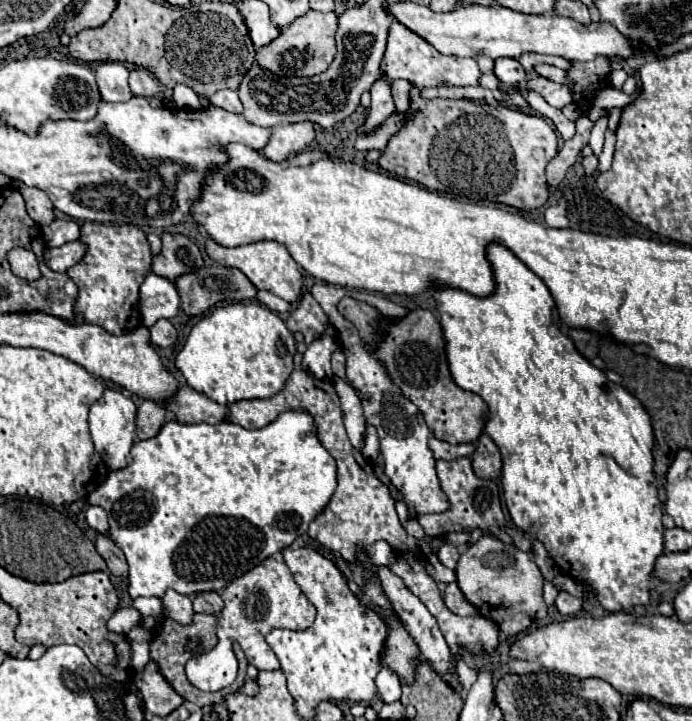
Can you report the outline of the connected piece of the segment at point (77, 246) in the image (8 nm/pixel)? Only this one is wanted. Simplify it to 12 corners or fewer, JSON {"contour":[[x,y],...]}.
{"contour":[[81,240],[47,248],[45,262],[55,272],[67,272],[83,258]]}

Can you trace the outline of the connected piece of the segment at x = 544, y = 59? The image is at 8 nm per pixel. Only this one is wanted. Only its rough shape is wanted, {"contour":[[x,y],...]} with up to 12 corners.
{"contour":[[523,54],[521,66],[531,72],[537,64],[555,64],[555,56]]}

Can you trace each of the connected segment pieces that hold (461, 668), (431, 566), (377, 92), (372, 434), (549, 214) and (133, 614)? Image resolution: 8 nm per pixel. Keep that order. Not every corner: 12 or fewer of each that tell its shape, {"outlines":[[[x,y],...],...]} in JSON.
{"outlines":[[[457,653],[456,675],[466,692],[477,679],[471,669]],[[435,554],[427,558],[427,572],[435,582],[453,582],[455,572]],[[379,76],[359,134],[371,132],[395,112],[391,84]],[[367,428],[363,456],[369,462],[379,458],[379,438]],[[555,204],[545,210],[545,224],[565,228],[565,206]],[[121,608],[109,620],[109,630],[127,634],[139,622],[135,608]]]}

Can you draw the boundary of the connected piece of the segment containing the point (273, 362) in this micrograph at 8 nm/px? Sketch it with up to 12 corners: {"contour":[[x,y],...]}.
{"contour":[[233,302],[175,358],[219,404],[271,398],[293,372],[277,312]]}

